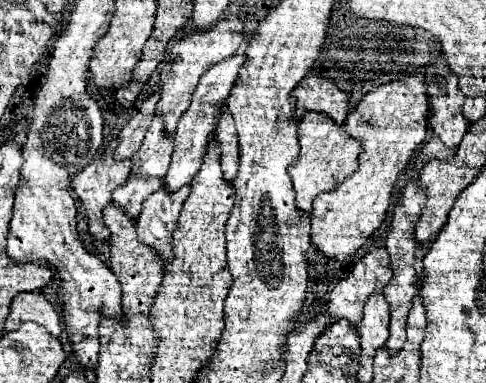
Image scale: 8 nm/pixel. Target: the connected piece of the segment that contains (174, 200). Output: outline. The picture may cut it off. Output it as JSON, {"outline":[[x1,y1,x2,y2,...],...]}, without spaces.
{"outline":[[190,186,174,194,160,188,158,192,154,192,154,196,150,196,150,200,146,200,136,220,138,240,154,248,164,264,170,264,170,260,174,260,172,234,178,230,178,216,188,196,190,196]]}

